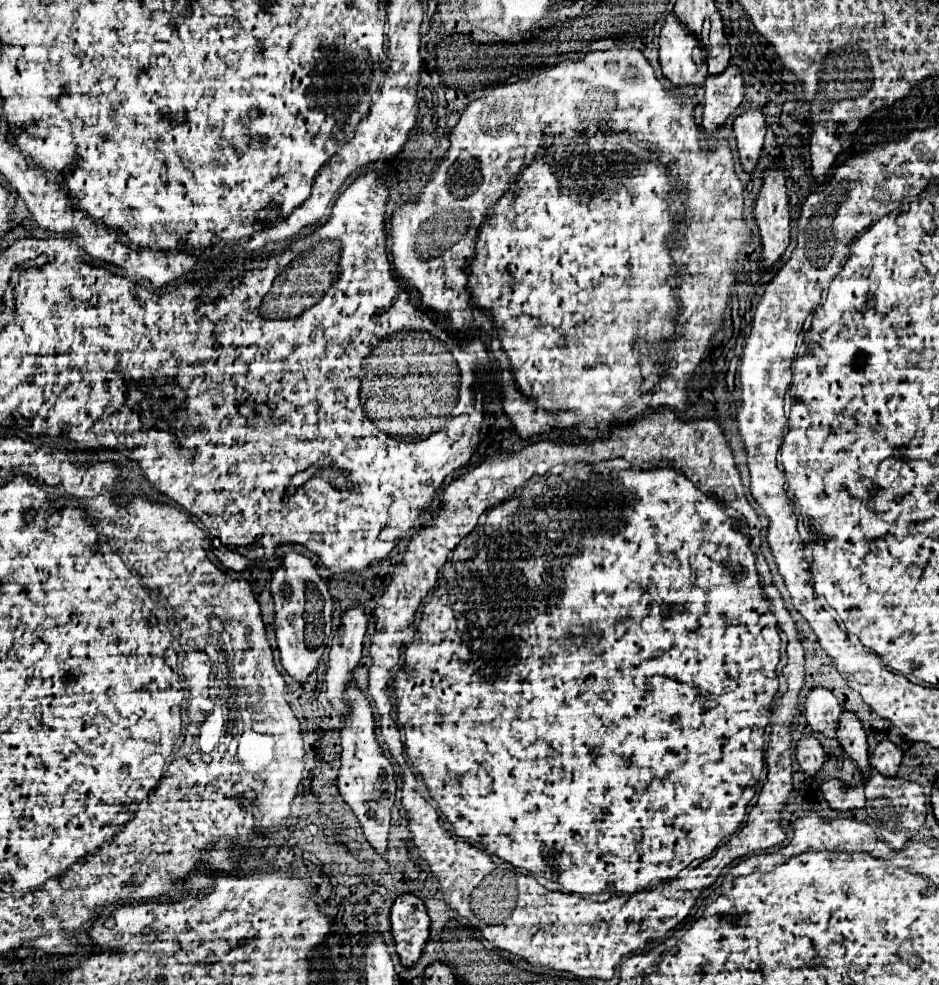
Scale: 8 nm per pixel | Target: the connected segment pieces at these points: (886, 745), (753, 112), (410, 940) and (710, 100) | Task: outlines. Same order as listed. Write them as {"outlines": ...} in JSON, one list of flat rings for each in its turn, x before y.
{"outlines":[[[885,738,883,742,879,742,879,746,875,748,875,752,871,754,869,762,871,762,871,766,877,772,887,774,887,776,895,776,899,764,901,764,901,758,903,758,901,748,895,746,891,740]],[[751,108,739,114,733,122,733,132,737,138,743,170,751,172,757,166,759,152,763,148,763,136,765,136,765,118,761,108]],[[411,892,399,894,391,906,391,926,403,966,413,966,429,938,429,916,425,904]],[[729,64,719,74,709,74,705,78,705,108,703,108,703,128,715,130,725,124,725,120,735,112,745,94,745,82,741,68]]]}

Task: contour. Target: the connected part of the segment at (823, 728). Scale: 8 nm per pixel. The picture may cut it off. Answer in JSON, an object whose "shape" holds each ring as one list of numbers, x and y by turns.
{"shape":[[817,686,811,688,805,696,805,718,815,732,823,732,825,736,835,736,837,720,841,714,839,700,831,694,831,690]]}

